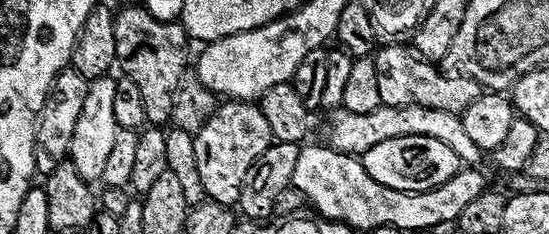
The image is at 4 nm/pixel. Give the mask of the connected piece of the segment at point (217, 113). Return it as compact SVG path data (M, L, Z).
M236 100L222 101L195 135L195 161L199 167L199 177L203 180L206 199L221 206L236 207L241 201L241 189L249 169L274 141L260 105Z

